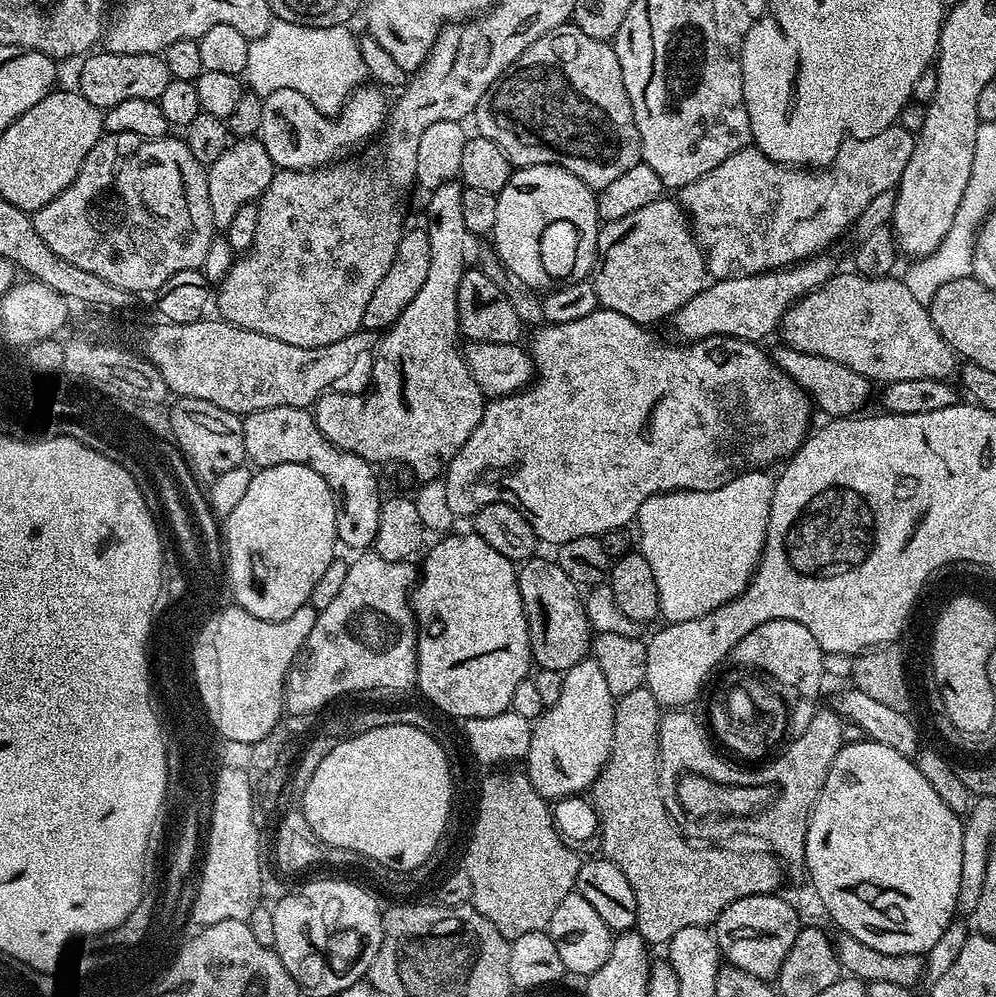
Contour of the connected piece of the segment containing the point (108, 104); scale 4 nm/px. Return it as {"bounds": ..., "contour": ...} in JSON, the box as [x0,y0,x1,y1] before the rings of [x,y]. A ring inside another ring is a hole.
{"bounds":[78,50,172,110],"contour":[[[103,50],[93,51],[79,61],[80,85],[78,91],[95,108],[107,110],[118,106],[118,102],[127,102],[130,98],[146,98],[159,101],[162,90],[172,79],[166,70],[163,55],[147,52],[146,54],[114,54]]]}

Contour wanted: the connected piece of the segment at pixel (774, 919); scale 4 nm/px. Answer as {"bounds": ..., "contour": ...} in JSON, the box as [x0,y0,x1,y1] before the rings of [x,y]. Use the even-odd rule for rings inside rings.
{"bounds":[714,895,801,980],"contour":[[[783,895],[747,896],[726,906],[726,910],[714,922],[714,935],[721,957],[731,967],[741,968],[759,980],[768,980],[779,973],[801,927],[798,914],[787,905]]]}

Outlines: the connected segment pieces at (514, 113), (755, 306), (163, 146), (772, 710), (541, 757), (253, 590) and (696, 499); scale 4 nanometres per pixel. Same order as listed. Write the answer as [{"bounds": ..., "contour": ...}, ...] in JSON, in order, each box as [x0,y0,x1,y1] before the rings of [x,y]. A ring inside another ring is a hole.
[{"bounds":[475,22,641,190],"contour":[[[572,22],[542,34],[538,42],[522,50],[511,68],[496,81],[492,91],[480,99],[475,120],[475,131],[502,146],[506,158],[516,168],[557,164],[593,190],[610,186],[610,182],[626,174],[630,166],[641,163],[638,126],[622,82],[615,47],[607,40],[582,34]]]},{"bounds":[674,258,832,342],"contour":[[[814,258],[789,269],[717,280],[709,283],[674,313],[676,328],[682,335],[688,336],[684,338],[694,342],[705,336],[733,336],[739,340],[763,341],[764,336],[777,329],[783,312],[793,301],[824,284],[831,274],[832,269],[824,258]]]},{"bounds":[32,135,214,294],"contour":[[[166,135],[161,140],[145,140],[123,156],[112,141],[115,139],[101,138],[90,154],[86,154],[74,182],[32,216],[32,224],[42,242],[46,242],[58,258],[66,258],[66,262],[74,262],[74,266],[98,274],[98,278],[110,282],[110,286],[122,286],[122,290],[137,294],[155,293],[182,270],[203,269],[214,235],[208,173],[205,165],[190,154],[183,139],[172,139]]]},{"bounds":[708,674,788,758],"contour":[[[744,674],[748,676],[724,676],[720,680],[720,685],[717,686],[716,689],[712,692],[712,701],[708,704],[708,716],[710,719],[712,719],[712,724],[710,723],[710,732],[713,737],[717,741],[718,739],[721,740],[722,743],[725,744],[726,747],[729,748],[730,751],[733,752],[731,755],[736,758],[740,758],[738,756],[762,756],[761,758],[767,757],[769,753],[768,751],[771,750],[772,747],[775,746],[776,743],[779,742],[780,739],[784,736],[784,731],[788,728],[788,708],[786,705],[784,705],[784,700],[782,697],[779,696],[778,693],[775,692],[777,689],[775,687],[767,688],[766,685],[763,684],[760,680],[755,680],[755,675],[752,674]]]},{"bounds":[524,658,615,800],"contour":[[[585,658],[564,673],[562,694],[559,695],[558,702],[549,705],[533,723],[530,746],[524,759],[525,775],[541,797],[557,800],[579,795],[595,783],[609,758],[613,744],[615,701],[596,660]]]},{"bounds":[222,464,337,620],"contour":[[[283,464],[259,469],[222,528],[231,599],[263,620],[285,620],[309,603],[314,582],[337,555],[337,511],[330,486],[310,466]]]},{"bounds":[638,470,775,624],"contour":[[[749,470],[735,476],[721,488],[705,492],[673,490],[662,492],[642,502],[638,513],[638,551],[650,562],[654,570],[654,582],[658,586],[660,616],[667,623],[677,624],[690,618],[705,616],[716,608],[733,600],[748,587],[760,554],[764,551],[764,539],[770,518],[775,479],[764,470]]]}]

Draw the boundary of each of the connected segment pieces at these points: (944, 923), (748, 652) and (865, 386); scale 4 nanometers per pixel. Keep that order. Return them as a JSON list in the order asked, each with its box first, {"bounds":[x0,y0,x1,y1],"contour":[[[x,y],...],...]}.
[{"bounds":[805,738,964,956],"contour":[[[860,738],[857,744],[845,743],[834,758],[828,772],[824,788],[816,803],[812,805],[811,816],[808,817],[808,833],[805,840],[805,862],[808,865],[808,876],[813,880],[818,896],[825,902],[825,910],[830,920],[841,929],[841,933],[858,938],[866,946],[874,950],[882,950],[882,954],[910,954],[918,956],[928,951],[944,936],[944,931],[952,924],[952,915],[957,915],[956,899],[961,881],[962,840],[964,825],[961,817],[956,816],[942,798],[922,778],[915,763],[909,757],[898,754],[898,750],[890,750],[890,746],[882,746],[867,738]]]},{"bounds":[730,619,825,700],"contour":[[[772,619],[762,626],[755,627],[730,653],[735,663],[739,663],[740,656],[744,656],[745,669],[762,670],[772,676],[777,685],[794,688],[808,700],[814,699],[820,692],[824,680],[824,655],[825,651],[818,646],[814,634],[810,634],[806,626],[795,624],[792,619]]]},{"bounds":[774,346,873,418],"contour":[[[780,346],[780,349],[774,352],[774,359],[777,366],[806,393],[813,405],[819,411],[821,408],[825,412],[825,417],[851,418],[863,409],[860,407],[872,396],[873,381],[850,370],[850,366],[842,366],[842,362],[830,362],[830,358],[806,354],[802,350],[787,346]]]}]

